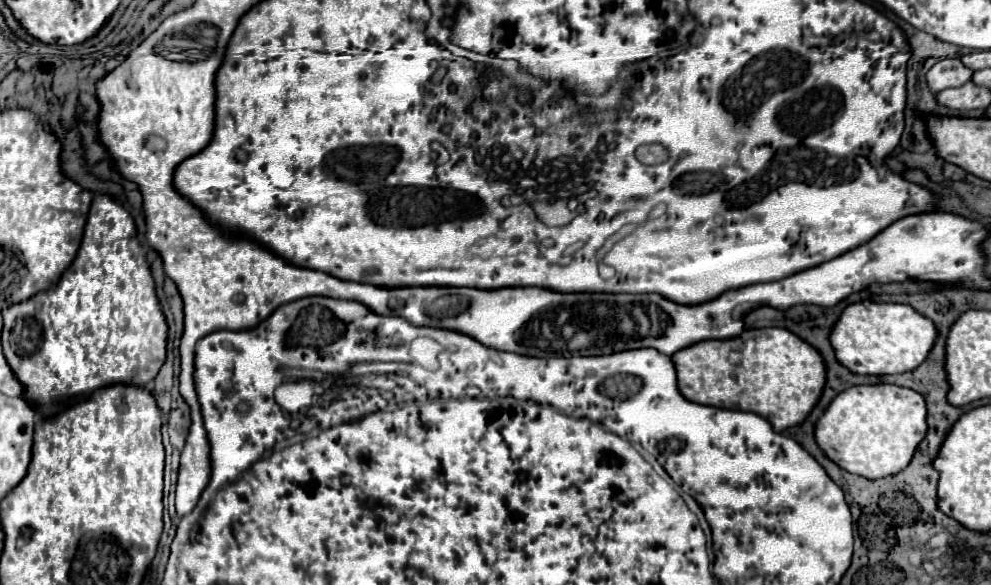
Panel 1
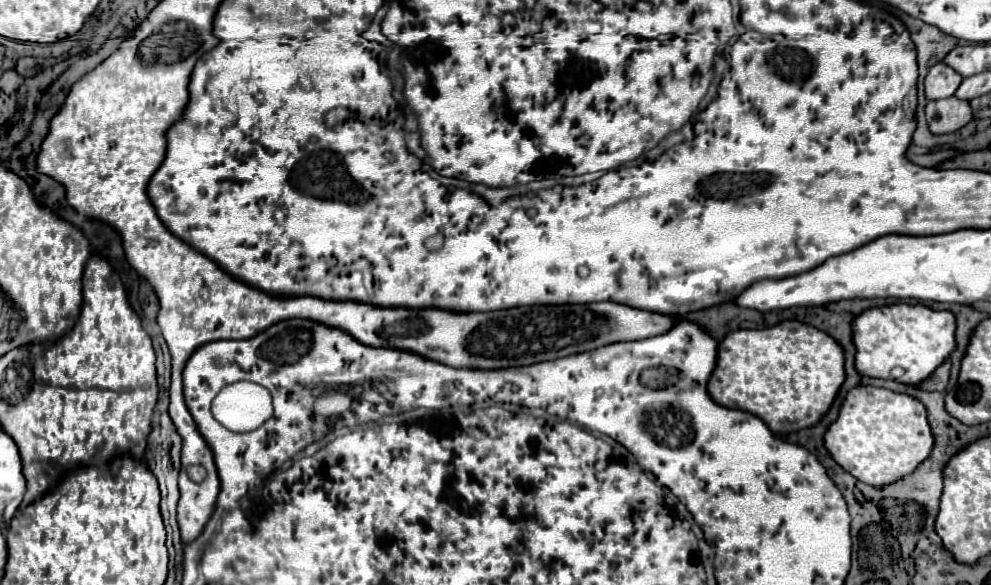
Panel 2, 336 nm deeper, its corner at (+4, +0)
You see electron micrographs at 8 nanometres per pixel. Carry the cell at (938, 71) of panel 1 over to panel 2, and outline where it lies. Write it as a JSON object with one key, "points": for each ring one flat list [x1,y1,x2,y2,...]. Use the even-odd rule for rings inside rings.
{"points":[[937,63,929,69,925,77,925,97,927,99,945,99,955,95,957,85,963,81,959,73,955,73,949,65]]}

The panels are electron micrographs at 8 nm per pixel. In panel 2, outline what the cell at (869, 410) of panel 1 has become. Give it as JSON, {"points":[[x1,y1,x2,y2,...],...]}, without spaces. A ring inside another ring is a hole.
{"points":[[857,385,847,393,839,417,829,425,825,447,847,473,867,485,879,487,913,473,929,457,933,433,927,423,927,409,919,399,889,389]]}

